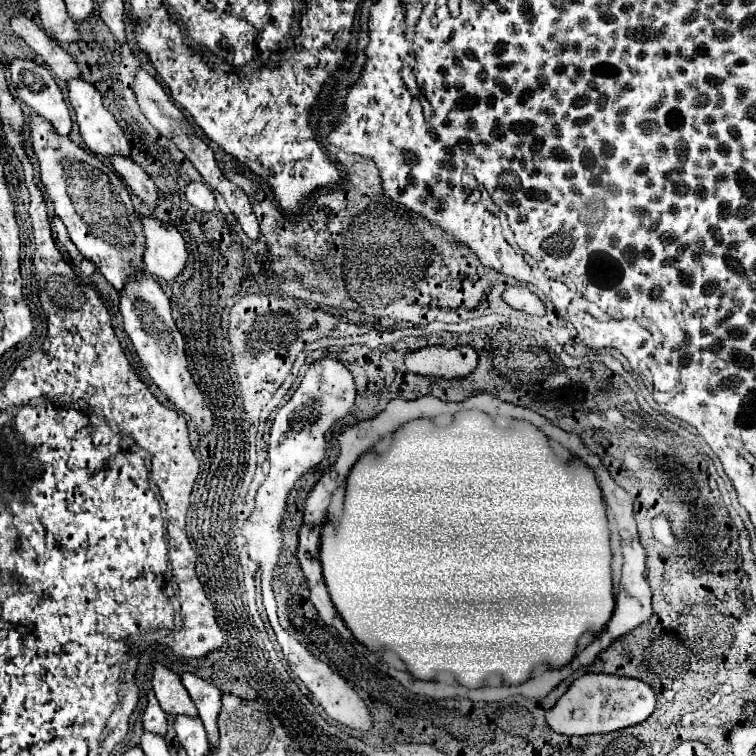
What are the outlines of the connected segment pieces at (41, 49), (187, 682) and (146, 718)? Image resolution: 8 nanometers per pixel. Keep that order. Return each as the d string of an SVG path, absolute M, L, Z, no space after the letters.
M14 15L10 25L12 31L20 35L32 47L32 51L46 63L46 67L62 81L80 77L80 69L76 61L52 37L48 37L32 19L24 15Z
M182 673L182 683L184 683L186 691L190 693L190 697L198 709L198 715L206 727L210 745L216 745L216 741L218 741L216 717L218 717L218 711L222 707L220 689L212 681L206 681L194 673Z
M148 691L148 705L144 709L142 721L146 731L152 731L156 735L166 735L166 715L162 707L156 703L156 695L152 691Z

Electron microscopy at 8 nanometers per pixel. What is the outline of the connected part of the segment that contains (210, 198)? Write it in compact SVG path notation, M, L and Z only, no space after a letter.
M190 183L186 187L186 199L190 205L198 207L200 211L214 211L214 207L216 207L214 195L204 183Z

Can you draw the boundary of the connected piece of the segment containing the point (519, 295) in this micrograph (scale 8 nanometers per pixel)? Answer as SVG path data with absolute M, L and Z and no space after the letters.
M510 287L510 289L504 291L502 297L514 309L520 309L520 311L536 315L536 317L546 315L544 301L536 293L532 293L530 289L526 289L526 287Z

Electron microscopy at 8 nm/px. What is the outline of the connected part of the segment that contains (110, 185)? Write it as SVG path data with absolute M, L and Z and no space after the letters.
M34 111L26 119L26 127L38 161L40 183L44 185L56 215L64 221L72 243L96 265L96 269L114 285L114 289L120 291L126 275L136 269L136 265L138 269L142 267L144 251L140 219L126 183L96 155L86 153L70 137L58 135L52 123L40 115L34 115Z

